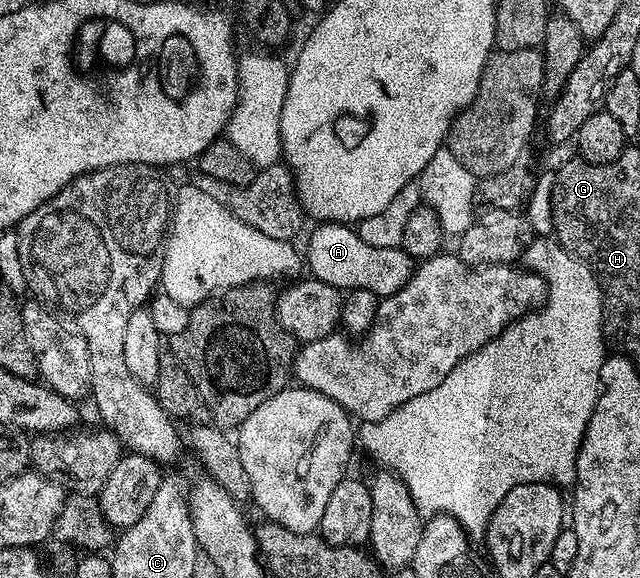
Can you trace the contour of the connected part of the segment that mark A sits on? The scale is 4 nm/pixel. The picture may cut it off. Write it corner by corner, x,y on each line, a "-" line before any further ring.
329,222
315,227
307,243
305,263
311,269
310,274
321,282
339,291
369,290
383,298
402,289
411,279
415,261
400,246
369,245
350,224

